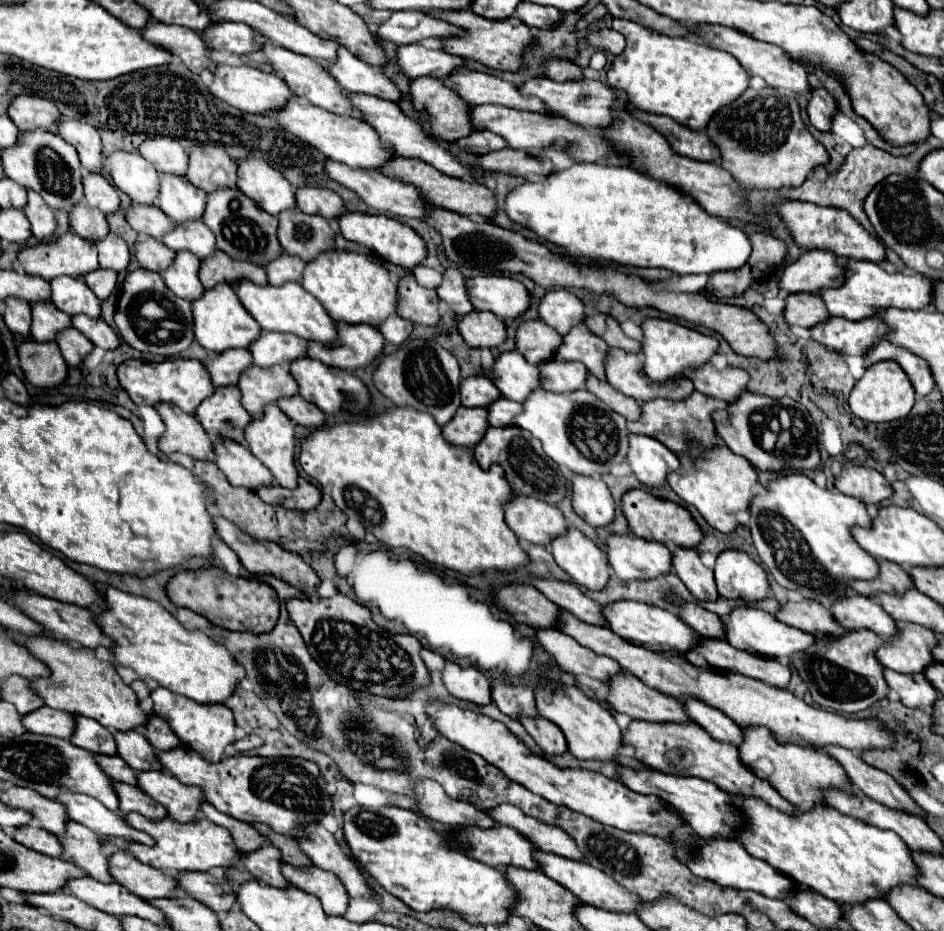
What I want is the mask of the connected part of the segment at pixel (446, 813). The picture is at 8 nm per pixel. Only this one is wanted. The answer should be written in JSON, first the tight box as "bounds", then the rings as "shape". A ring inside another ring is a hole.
{"bounds":[414,780,498,830],"shape":[[[418,780],[414,790],[414,800],[418,802],[422,816],[432,822],[444,822],[450,826],[476,826],[484,830],[498,826],[494,818],[486,814],[486,810],[480,810],[470,802],[450,798],[434,780]]]}

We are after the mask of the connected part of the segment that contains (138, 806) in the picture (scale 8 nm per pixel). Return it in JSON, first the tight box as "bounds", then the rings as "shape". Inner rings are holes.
{"bounds":[114,782,168,820],"shape":[[[114,782],[114,788],[118,790],[118,798],[120,798],[120,812],[126,816],[130,812],[138,812],[148,820],[162,820],[168,816],[166,808],[158,802],[154,802],[148,794],[144,794],[140,788],[130,786],[130,784],[122,784],[122,782]]]}

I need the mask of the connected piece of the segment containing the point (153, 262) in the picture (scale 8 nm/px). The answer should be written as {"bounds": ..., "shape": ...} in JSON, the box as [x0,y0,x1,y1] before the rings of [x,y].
{"bounds":[134,236,174,272],"shape":[[[140,236],[136,240],[134,256],[142,268],[152,272],[166,270],[166,266],[170,266],[170,262],[174,260],[174,252],[168,246],[164,246],[160,240],[146,238],[146,236]]]}

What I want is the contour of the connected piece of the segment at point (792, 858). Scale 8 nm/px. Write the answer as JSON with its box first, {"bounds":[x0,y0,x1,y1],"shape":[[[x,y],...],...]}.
{"bounds":[734,796,918,904],"shape":[[[734,796],[734,806],[744,814],[746,822],[736,840],[752,856],[766,860],[780,874],[838,904],[884,898],[900,882],[916,884],[918,868],[914,866],[910,848],[892,830],[880,830],[858,818],[840,814],[826,804],[816,804],[808,812],[794,810],[786,814],[760,798]]]}

